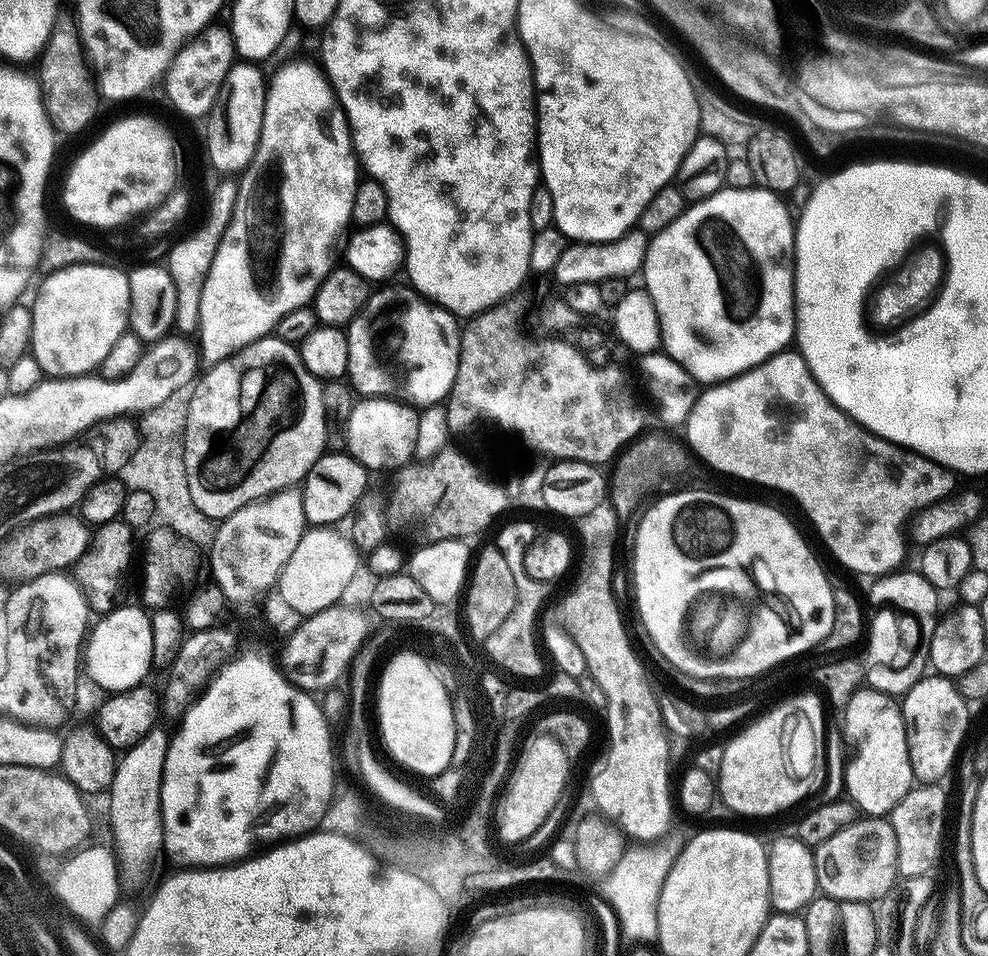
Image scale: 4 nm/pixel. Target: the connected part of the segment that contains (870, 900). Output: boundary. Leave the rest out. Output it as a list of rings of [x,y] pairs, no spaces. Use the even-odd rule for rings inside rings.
[[[876,818],[861,819],[859,824],[826,838],[811,849],[812,873],[816,892],[837,902],[860,902],[874,905],[894,887],[894,862],[891,861],[890,834]]]

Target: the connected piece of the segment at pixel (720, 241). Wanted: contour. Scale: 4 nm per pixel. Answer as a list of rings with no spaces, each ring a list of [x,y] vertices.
[[[717,188],[715,192],[706,194],[706,198],[685,203],[682,214],[674,218],[671,226],[666,226],[662,234],[651,237],[646,250],[646,266],[642,277],[643,287],[648,293],[650,302],[654,302],[654,310],[658,310],[658,322],[662,322],[662,338],[664,352],[674,360],[684,373],[691,377],[691,381],[699,390],[721,388],[734,382],[742,374],[762,366],[770,358],[789,347],[792,338],[792,299],[790,298],[790,246],[792,233],[790,221],[786,215],[786,208],[775,196],[767,196],[764,192],[757,192],[747,188],[741,192]]]

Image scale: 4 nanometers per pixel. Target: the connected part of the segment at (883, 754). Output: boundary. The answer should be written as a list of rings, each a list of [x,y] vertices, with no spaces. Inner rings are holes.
[[[861,686],[838,705],[838,712],[840,724],[856,755],[856,761],[849,766],[844,776],[843,795],[853,800],[865,813],[882,814],[894,806],[896,799],[906,791],[905,774],[900,768],[899,738],[893,705],[879,692]]]

